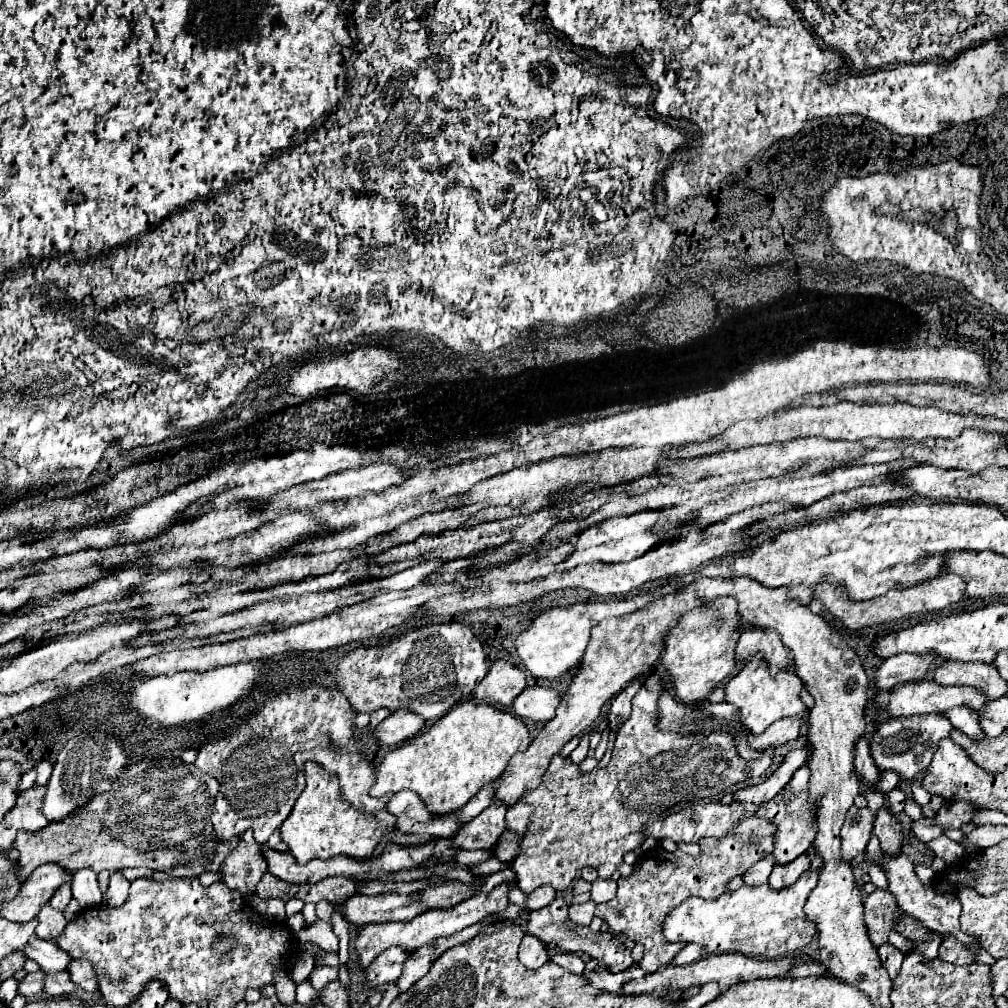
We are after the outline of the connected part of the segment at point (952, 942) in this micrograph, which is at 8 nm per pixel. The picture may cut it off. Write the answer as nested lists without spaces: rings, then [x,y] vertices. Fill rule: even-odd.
[[[951,935],[943,938],[938,957],[948,963],[956,963],[956,965],[970,965],[970,963],[974,963],[972,953],[968,953],[968,949],[964,949],[964,945],[960,945],[956,941],[956,937]]]

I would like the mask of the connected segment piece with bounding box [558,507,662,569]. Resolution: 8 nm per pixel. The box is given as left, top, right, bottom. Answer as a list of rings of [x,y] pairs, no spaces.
[[[640,509],[636,513],[624,513],[624,515],[616,515],[610,517],[586,531],[582,531],[576,537],[576,551],[558,565],[558,569],[570,569],[576,567],[580,563],[588,563],[592,559],[604,561],[604,563],[628,563],[644,553],[648,553],[648,549],[656,547],[662,543],[662,537],[654,533],[654,527],[660,525],[660,513],[654,509]]]

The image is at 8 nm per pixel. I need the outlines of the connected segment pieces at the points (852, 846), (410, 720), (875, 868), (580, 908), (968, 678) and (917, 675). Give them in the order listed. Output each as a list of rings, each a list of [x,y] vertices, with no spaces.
[[[850,807],[850,811],[846,813],[844,827],[840,831],[844,861],[854,861],[854,857],[864,853],[868,839],[872,837],[872,823],[874,823],[874,815],[870,813],[870,809]]]
[[[396,711],[376,727],[374,735],[378,737],[380,745],[398,745],[418,735],[424,729],[424,725],[426,719],[420,715],[410,711]]]
[[[868,863],[868,867],[870,867],[870,877],[872,877],[872,881],[874,881],[874,885],[876,887],[880,887],[880,889],[886,889],[888,887],[888,879],[886,879],[886,875],[884,875],[884,871],[880,869],[880,865],[876,863]]]
[[[592,899],[580,905],[570,905],[570,919],[578,925],[590,925],[594,917],[594,909],[596,909],[596,903]]]
[[[946,661],[936,667],[934,681],[938,685],[968,685],[980,689],[988,699],[998,699],[1006,695],[1004,679],[998,675],[990,663],[958,663]]]
[[[898,653],[886,659],[874,673],[874,685],[878,689],[892,689],[898,683],[920,681],[926,671],[934,663],[932,655],[914,655],[914,653]]]

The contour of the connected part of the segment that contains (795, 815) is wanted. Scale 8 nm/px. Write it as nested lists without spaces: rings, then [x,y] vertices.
[[[802,765],[790,779],[790,783],[776,795],[772,801],[766,801],[764,805],[758,805],[760,811],[756,811],[758,817],[766,817],[768,821],[778,825],[776,831],[776,847],[774,847],[774,857],[776,863],[790,863],[792,859],[804,855],[810,847],[812,841],[816,839],[816,813],[812,813],[812,801],[808,801],[808,779],[810,779],[810,769],[808,765]]]

